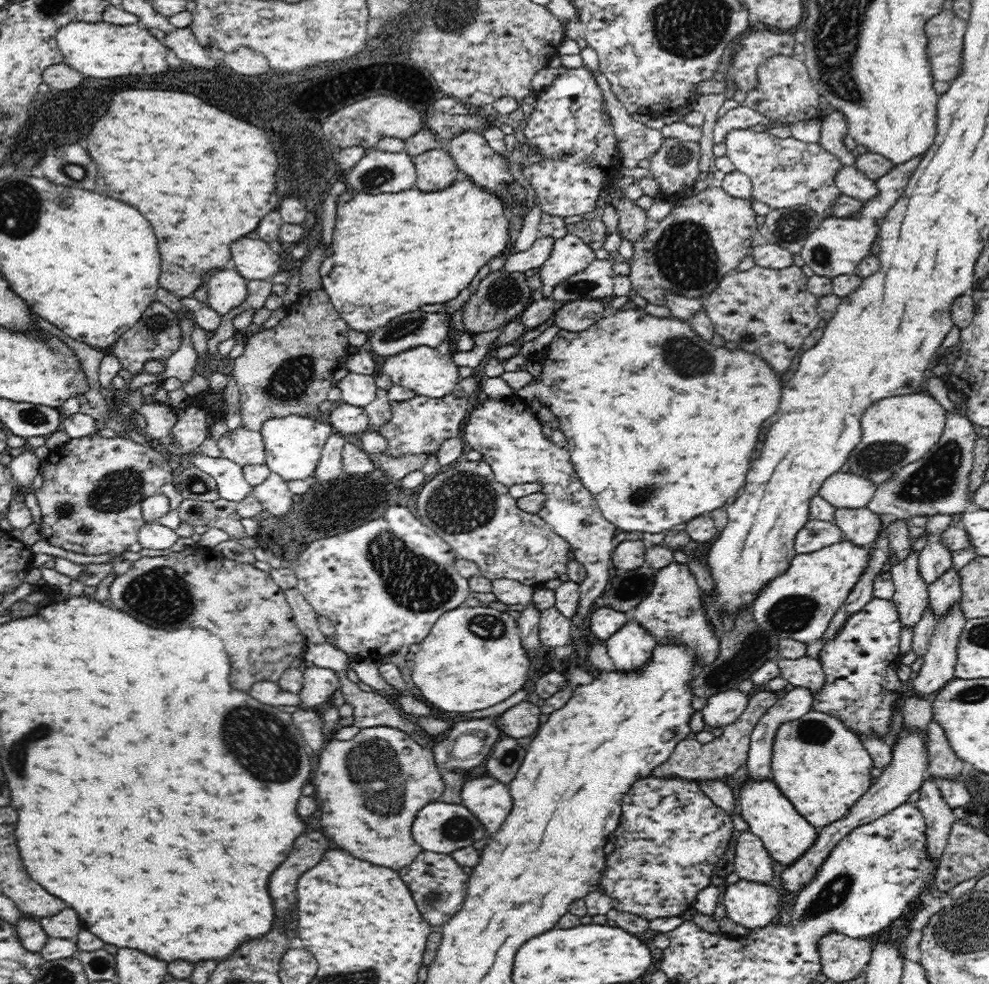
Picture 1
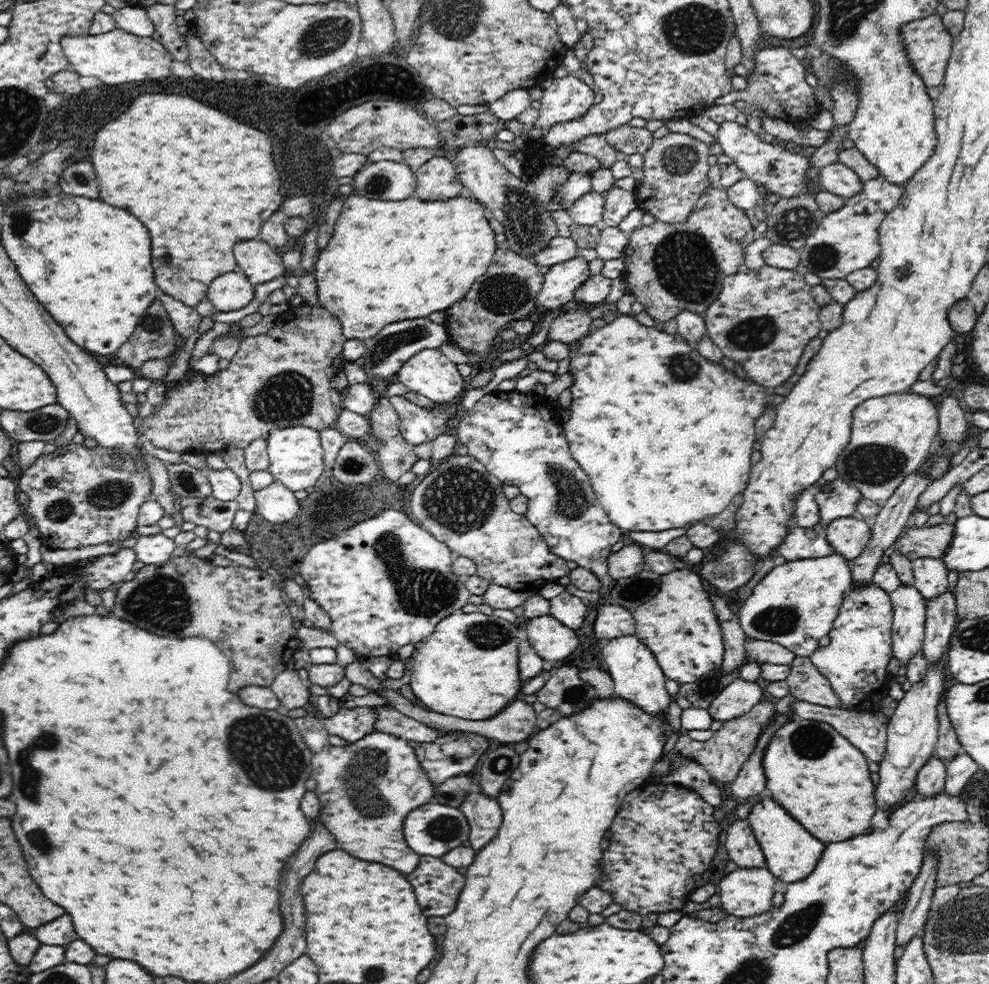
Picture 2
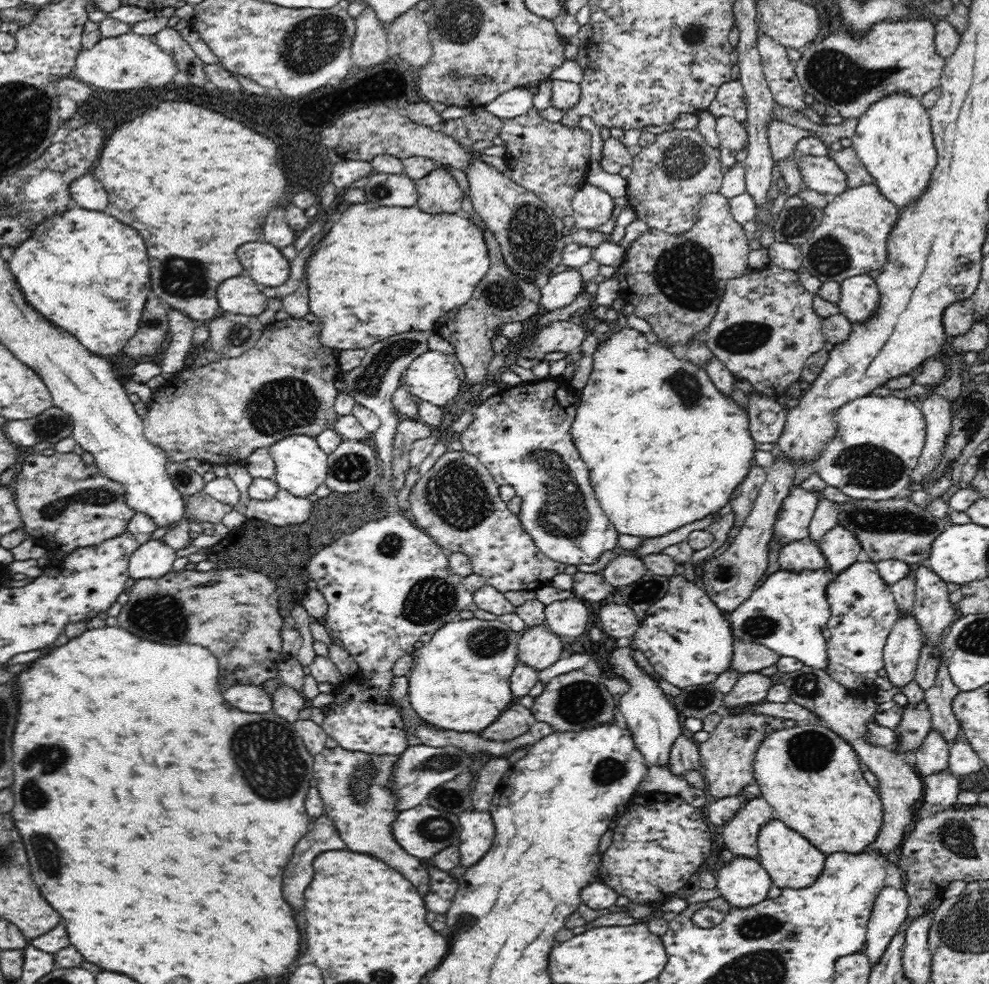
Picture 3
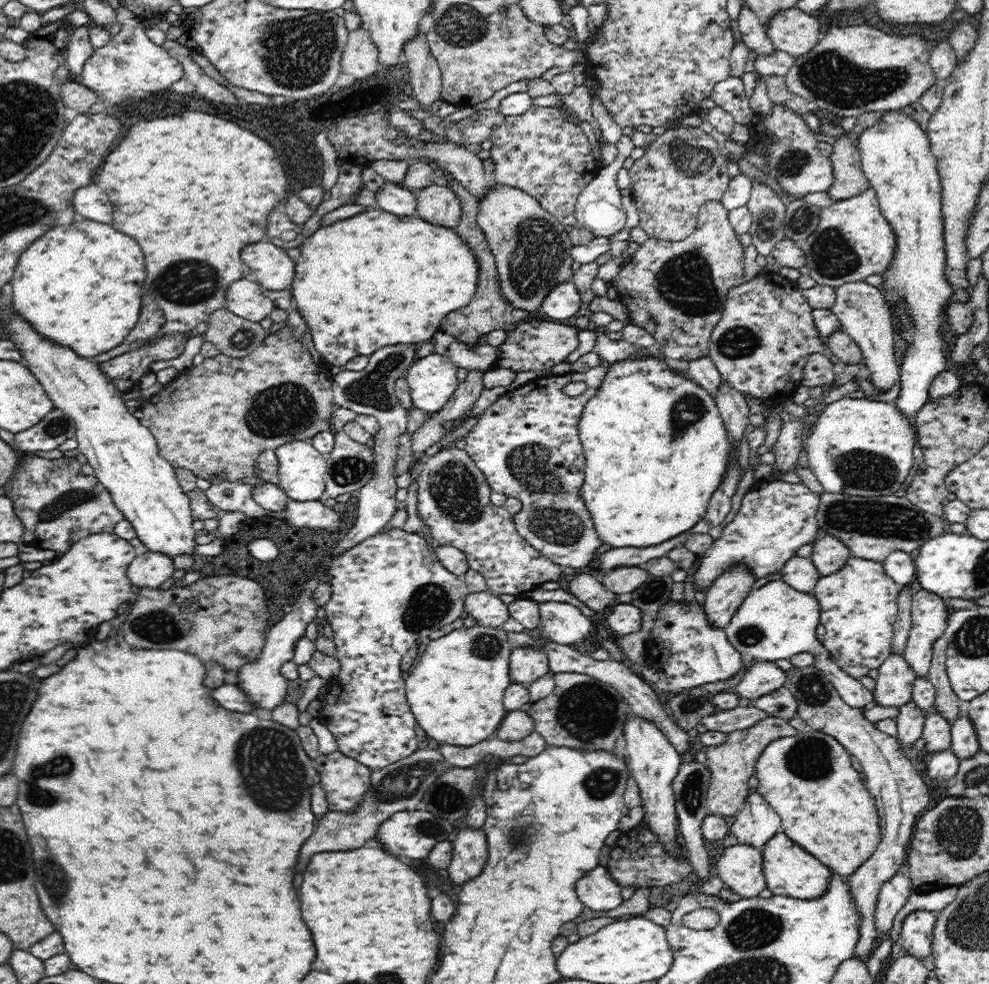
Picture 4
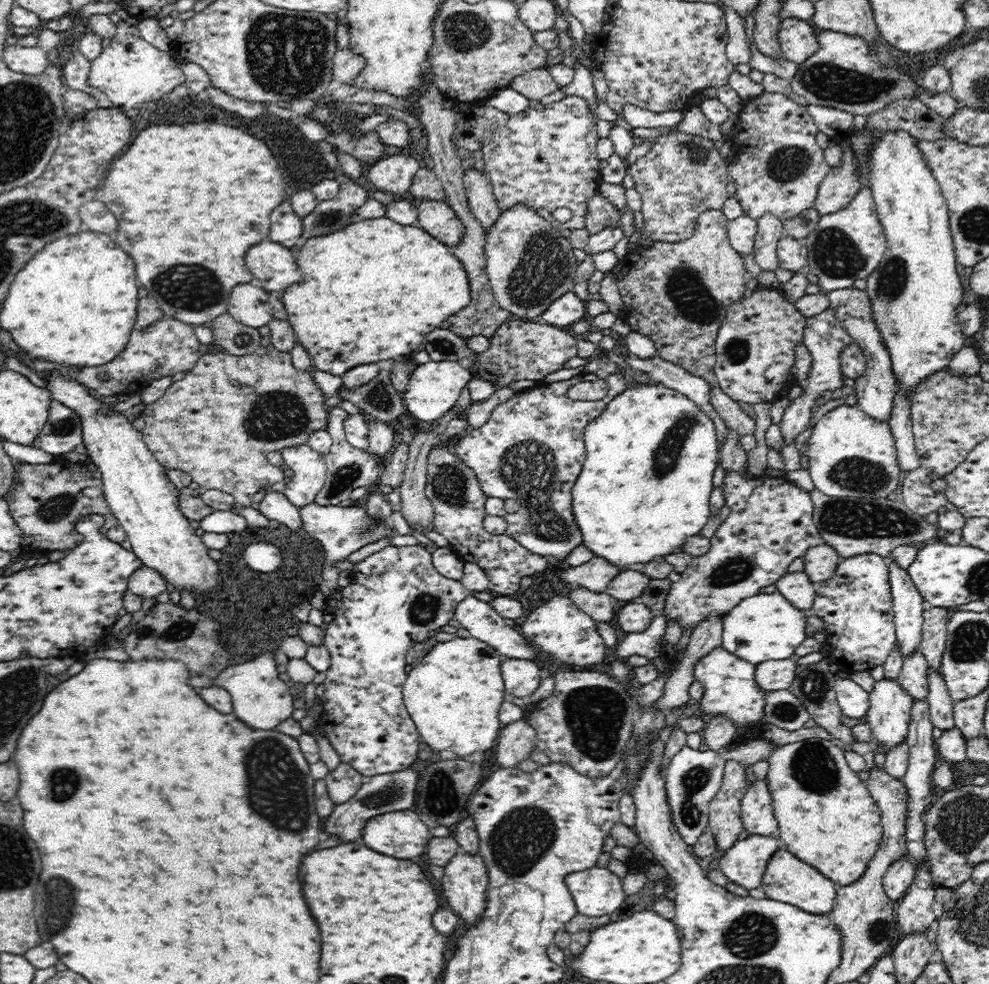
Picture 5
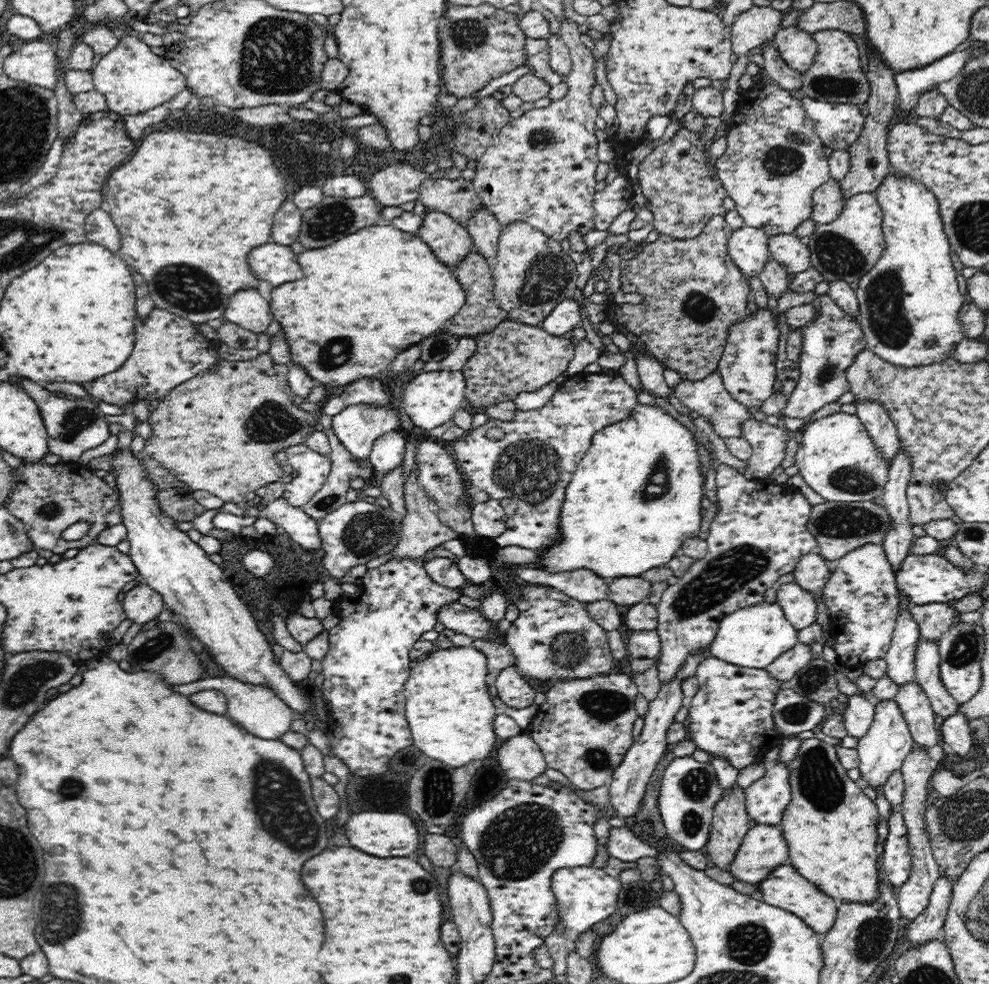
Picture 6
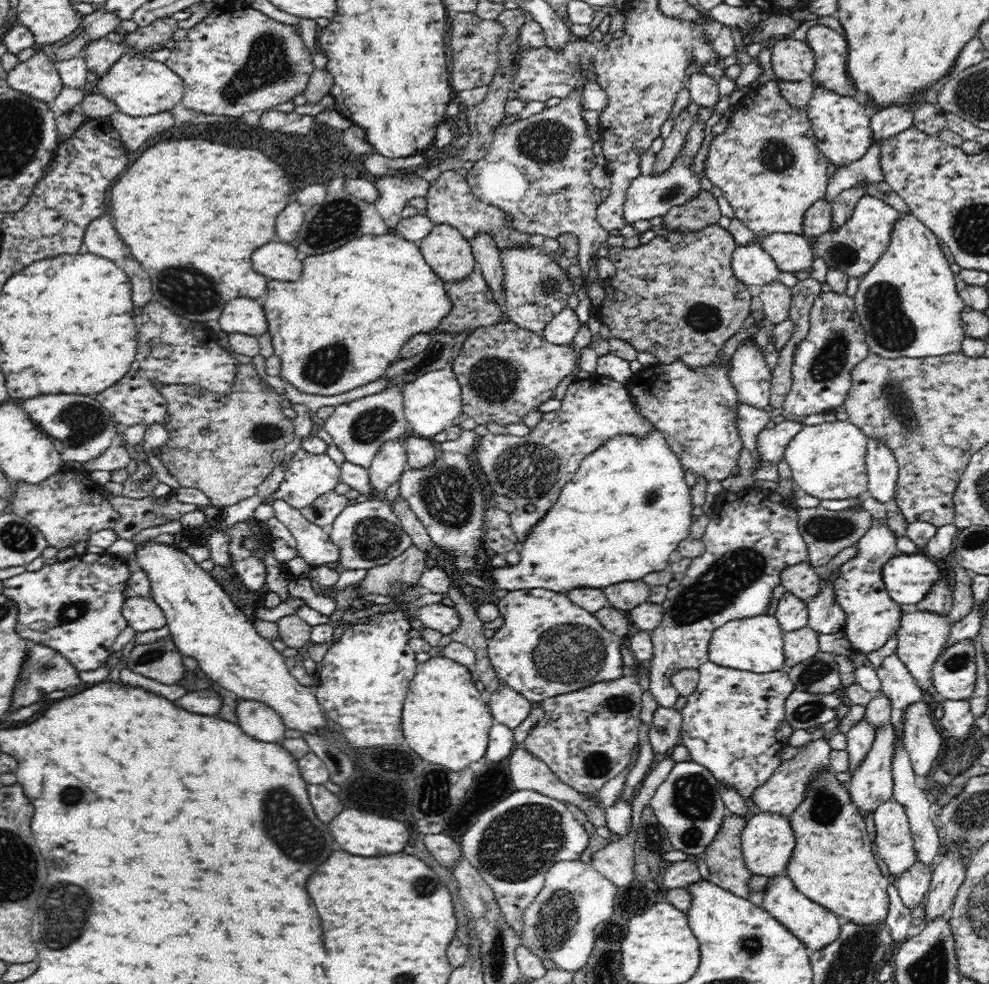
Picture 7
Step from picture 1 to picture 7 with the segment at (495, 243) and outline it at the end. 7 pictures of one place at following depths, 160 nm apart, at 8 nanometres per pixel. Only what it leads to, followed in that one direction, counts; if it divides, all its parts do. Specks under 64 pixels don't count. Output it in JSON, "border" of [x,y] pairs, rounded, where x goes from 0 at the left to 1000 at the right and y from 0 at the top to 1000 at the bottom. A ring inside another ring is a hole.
{"border":[[[398,236],[389,239],[368,239],[354,246],[351,246],[343,253],[332,255],[330,258],[315,259],[306,262],[305,278],[297,289],[287,289],[281,285],[274,285],[270,289],[269,306],[267,307],[266,317],[271,326],[270,337],[273,341],[277,356],[277,361],[284,367],[282,382],[287,384],[291,390],[295,390],[303,398],[309,400],[324,400],[324,402],[338,402],[338,400],[348,400],[362,392],[368,392],[372,388],[382,386],[388,380],[392,370],[404,364],[404,354],[425,337],[435,337],[445,329],[445,325],[451,322],[456,315],[455,304],[449,294],[449,286],[437,275],[436,270],[430,265],[425,256],[424,249],[413,245]]]}

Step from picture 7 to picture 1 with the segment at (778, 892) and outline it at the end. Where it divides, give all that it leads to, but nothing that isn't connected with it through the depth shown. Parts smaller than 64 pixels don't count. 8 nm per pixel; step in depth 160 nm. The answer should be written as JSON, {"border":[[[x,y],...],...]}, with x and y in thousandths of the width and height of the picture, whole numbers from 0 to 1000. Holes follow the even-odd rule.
{"border":[[[755,793],[754,797],[748,801],[748,808],[744,811],[746,824],[756,836],[756,843],[772,857],[772,862],[781,874],[798,881],[824,858],[828,842],[807,827],[803,818],[789,806],[783,794],[762,794],[761,796]]]}

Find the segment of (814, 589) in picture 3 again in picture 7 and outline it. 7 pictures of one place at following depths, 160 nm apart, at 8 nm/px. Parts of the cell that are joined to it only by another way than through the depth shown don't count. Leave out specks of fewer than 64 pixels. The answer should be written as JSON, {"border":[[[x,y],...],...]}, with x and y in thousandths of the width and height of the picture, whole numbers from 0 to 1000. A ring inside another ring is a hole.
{"border":[[[775,623],[760,628],[738,631],[720,641],[716,670],[726,677],[764,685],[794,681],[792,643],[783,625]],[[875,730],[856,744],[854,763],[857,764],[857,783],[855,785],[859,791],[865,788],[865,783],[869,782],[870,775],[873,775],[876,767],[881,763],[885,750],[884,741]]]}

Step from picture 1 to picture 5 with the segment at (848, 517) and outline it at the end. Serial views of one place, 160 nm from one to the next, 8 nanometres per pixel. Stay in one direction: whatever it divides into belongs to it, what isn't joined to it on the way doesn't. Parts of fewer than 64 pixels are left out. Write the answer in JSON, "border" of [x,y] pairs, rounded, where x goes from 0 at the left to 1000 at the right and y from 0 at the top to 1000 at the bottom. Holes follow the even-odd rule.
{"border":[[[837,554],[823,555],[815,561],[812,566],[812,581],[822,593],[837,590],[844,583],[847,572],[851,569],[849,565]]]}

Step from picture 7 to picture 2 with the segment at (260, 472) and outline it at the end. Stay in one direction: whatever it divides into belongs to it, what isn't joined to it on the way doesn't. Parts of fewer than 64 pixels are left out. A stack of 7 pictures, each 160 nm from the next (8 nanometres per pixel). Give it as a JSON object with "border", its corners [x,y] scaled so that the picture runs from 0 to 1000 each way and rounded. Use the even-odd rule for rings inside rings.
{"border":[[[307,307],[307,309],[299,311],[299,313],[294,313],[290,317],[287,317],[287,319],[280,321],[277,331],[269,338],[247,342],[242,352],[243,356],[232,366],[232,371],[229,375],[218,375],[218,378],[214,381],[205,381],[204,379],[197,378],[193,383],[179,387],[178,392],[169,394],[166,408],[161,411],[160,416],[144,427],[143,441],[145,446],[151,447],[157,454],[180,461],[189,460],[190,458],[214,461],[218,459],[225,460],[232,453],[245,455],[245,457],[247,457],[259,446],[271,447],[272,441],[277,436],[307,433],[324,440],[327,437],[338,434],[339,427],[345,420],[346,414],[336,410],[336,404],[334,403],[334,400],[336,400],[336,384],[338,384],[342,378],[347,377],[349,366],[346,364],[346,354],[349,347],[350,342],[346,339],[344,326],[342,326],[340,322],[337,322],[336,319],[333,319],[324,309],[313,311]]]}

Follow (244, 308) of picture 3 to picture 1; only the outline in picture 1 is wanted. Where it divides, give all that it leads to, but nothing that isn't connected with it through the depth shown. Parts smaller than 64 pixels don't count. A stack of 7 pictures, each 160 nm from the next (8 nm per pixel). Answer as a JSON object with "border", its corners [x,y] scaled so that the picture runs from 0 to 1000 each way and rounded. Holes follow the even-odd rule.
{"border":[[[237,272],[216,276],[209,286],[209,307],[222,320],[228,320],[249,305],[250,285]]]}

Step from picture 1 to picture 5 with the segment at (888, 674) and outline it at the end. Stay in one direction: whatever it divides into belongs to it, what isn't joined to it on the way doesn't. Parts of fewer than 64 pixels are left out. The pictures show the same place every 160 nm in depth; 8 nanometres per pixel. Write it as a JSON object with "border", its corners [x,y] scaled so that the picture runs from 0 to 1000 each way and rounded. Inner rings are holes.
{"border":[[[868,563],[851,568],[841,587],[824,593],[824,602],[820,623],[829,626],[834,632],[832,642],[836,646],[839,660],[837,668],[841,670],[843,679],[861,685],[893,676],[906,658],[903,612],[896,568],[888,563]]]}

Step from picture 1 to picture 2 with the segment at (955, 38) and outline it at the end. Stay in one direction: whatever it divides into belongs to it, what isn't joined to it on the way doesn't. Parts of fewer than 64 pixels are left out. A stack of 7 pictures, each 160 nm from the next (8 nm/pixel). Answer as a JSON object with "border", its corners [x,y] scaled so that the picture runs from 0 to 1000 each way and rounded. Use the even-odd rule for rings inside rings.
{"border":[[[950,15],[930,18],[916,22],[910,28],[911,45],[918,57],[919,67],[932,79],[937,89],[944,89],[953,85],[954,75],[963,56],[964,38],[956,30]]]}

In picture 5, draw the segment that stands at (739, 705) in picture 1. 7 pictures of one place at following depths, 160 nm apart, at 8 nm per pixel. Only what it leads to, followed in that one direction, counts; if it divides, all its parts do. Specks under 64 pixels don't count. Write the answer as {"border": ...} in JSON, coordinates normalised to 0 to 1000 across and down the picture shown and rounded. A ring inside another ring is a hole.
{"border":[[[804,669],[777,671],[764,676],[763,692],[776,703],[795,701],[806,688],[807,679]]]}

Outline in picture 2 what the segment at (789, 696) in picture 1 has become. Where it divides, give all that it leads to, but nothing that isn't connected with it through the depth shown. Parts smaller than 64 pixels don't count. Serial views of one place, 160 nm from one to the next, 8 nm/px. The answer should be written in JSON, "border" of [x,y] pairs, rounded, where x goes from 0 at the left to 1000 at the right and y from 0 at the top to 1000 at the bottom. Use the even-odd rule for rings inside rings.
{"border":[[[785,726],[782,735],[777,737],[776,741],[768,747],[766,756],[759,769],[752,775],[743,793],[739,795],[738,803],[740,807],[738,809],[745,814],[745,817],[775,806],[775,794],[772,784],[770,784],[770,764],[777,758],[782,744],[785,744],[787,739],[795,735],[797,735],[795,730]]]}

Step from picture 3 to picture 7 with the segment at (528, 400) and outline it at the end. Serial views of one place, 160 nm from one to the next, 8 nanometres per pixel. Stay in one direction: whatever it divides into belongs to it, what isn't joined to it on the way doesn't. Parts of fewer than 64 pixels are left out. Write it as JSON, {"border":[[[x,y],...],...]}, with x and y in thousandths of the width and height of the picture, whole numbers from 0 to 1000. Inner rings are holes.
{"border":[[[599,380],[589,386],[582,386],[573,395],[571,404],[567,407],[567,414],[560,419],[549,420],[547,429],[531,443],[508,442],[493,440],[483,445],[480,455],[481,474],[491,491],[495,503],[506,502],[518,506],[522,518],[515,522],[518,538],[522,542],[524,551],[528,552],[538,537],[558,517],[568,495],[573,493],[584,478],[586,468],[606,456],[614,447],[625,442],[639,442],[639,444],[654,444],[662,435],[655,428],[643,420],[639,403],[635,401],[632,389],[615,383]],[[540,513],[540,520],[533,520],[529,515]]]}

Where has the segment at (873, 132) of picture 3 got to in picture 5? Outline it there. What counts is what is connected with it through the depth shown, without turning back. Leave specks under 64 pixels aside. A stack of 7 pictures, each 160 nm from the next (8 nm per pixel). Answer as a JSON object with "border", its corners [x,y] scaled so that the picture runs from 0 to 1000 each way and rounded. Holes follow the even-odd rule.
{"border":[[[910,131],[898,133],[895,138],[891,138],[881,152],[880,177],[876,182],[876,187],[882,194],[897,252],[888,270],[876,282],[875,296],[882,311],[882,325],[890,336],[892,349],[898,355],[902,367],[903,378],[909,386],[909,397],[905,402],[898,432],[904,444],[906,466],[912,482],[925,479],[930,474],[922,439],[922,426],[918,419],[918,396],[922,396],[922,392],[926,392],[926,388],[934,386],[938,380],[944,380],[946,376],[960,372],[963,362],[975,353],[977,343],[968,320],[969,311],[973,308],[973,289],[967,277],[968,264],[959,208],[932,155],[926,151],[924,142],[925,139],[919,134]]]}

